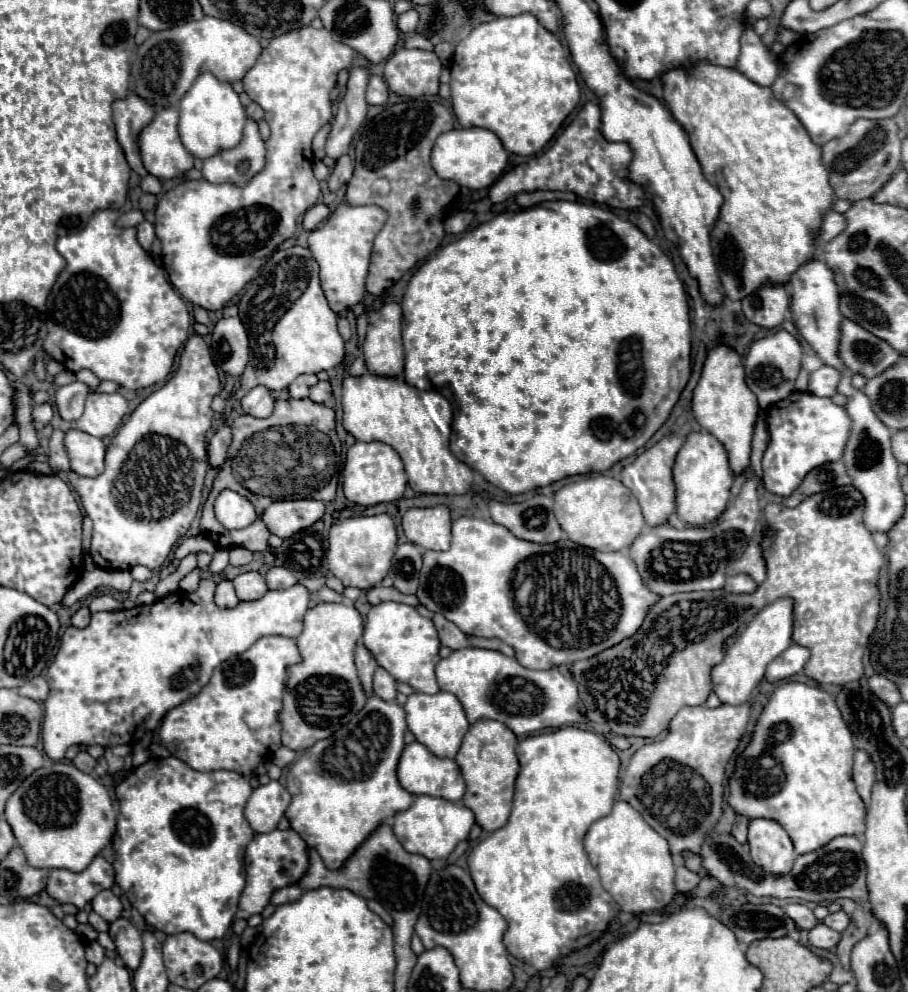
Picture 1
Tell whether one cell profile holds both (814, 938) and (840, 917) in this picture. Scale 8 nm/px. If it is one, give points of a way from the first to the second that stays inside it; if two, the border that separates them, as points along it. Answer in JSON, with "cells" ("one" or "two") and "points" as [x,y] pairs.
{"cells":"two","points":[[822,922],[825,925],[827,925],[827,927],[830,927],[832,930],[838,931],[841,934]]}

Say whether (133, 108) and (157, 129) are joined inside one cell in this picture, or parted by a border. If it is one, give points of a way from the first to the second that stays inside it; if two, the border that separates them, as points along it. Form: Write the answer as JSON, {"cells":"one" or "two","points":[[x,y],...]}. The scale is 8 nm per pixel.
{"cells":"two","points":[[148,174],[141,159],[139,137],[141,136],[141,131],[155,118],[156,110]]}

